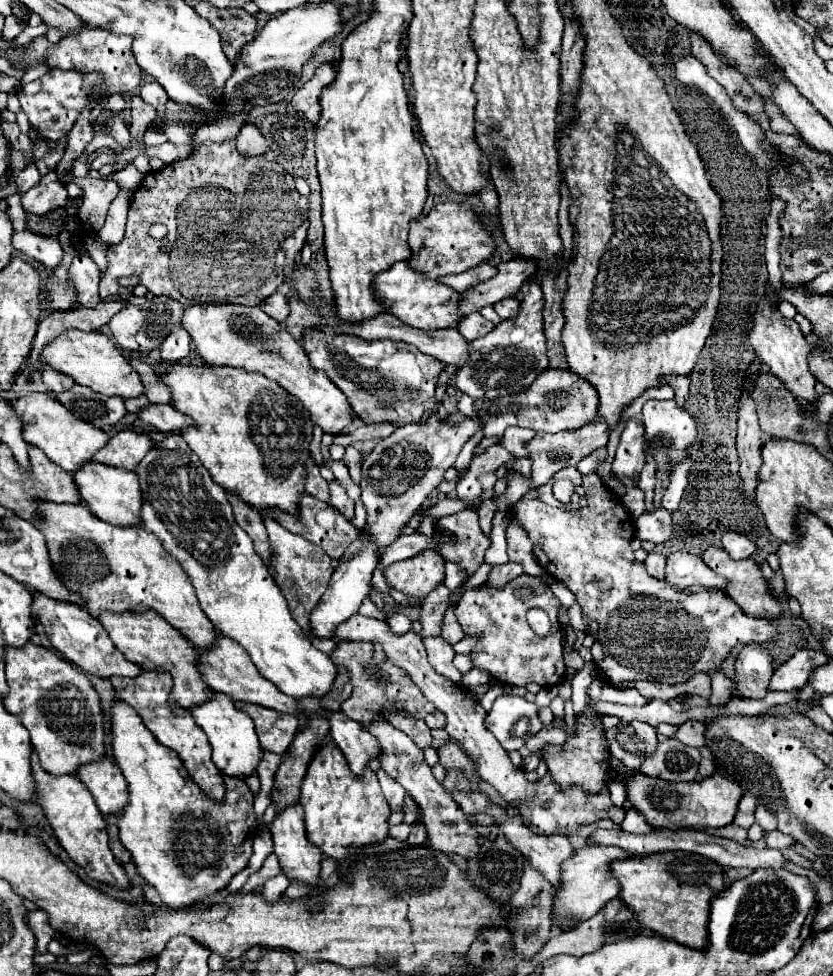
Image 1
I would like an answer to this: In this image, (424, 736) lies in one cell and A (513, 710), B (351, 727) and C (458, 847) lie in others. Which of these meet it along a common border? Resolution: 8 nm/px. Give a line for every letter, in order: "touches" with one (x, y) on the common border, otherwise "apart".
A: apart
B: apart
C: touches (404, 733)

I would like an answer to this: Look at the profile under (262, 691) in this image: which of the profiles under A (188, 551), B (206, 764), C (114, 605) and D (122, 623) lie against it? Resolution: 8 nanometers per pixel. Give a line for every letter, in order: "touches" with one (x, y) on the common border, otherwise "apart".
A: touches (256, 667)
B: apart
C: touches (210, 645)
D: touches (201, 674)

